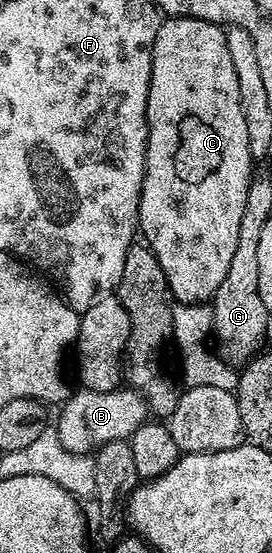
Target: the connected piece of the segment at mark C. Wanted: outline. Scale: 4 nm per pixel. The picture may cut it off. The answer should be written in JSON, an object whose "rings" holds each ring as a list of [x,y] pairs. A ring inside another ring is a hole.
{"rings":[[[170,16],[162,19],[159,34],[155,34],[153,43],[153,61],[151,62],[151,86],[147,98],[147,154],[145,155],[145,173],[139,202],[140,235],[144,243],[155,254],[159,266],[163,266],[169,283],[172,299],[186,304],[199,304],[212,301],[217,293],[219,282],[227,276],[231,257],[235,254],[235,245],[239,242],[239,221],[243,219],[243,206],[247,202],[249,182],[255,175],[255,161],[247,146],[247,125],[243,123],[243,114],[239,110],[239,81],[235,78],[235,62],[231,62],[231,53],[227,50],[226,29],[219,24],[212,24],[194,16]]]}

